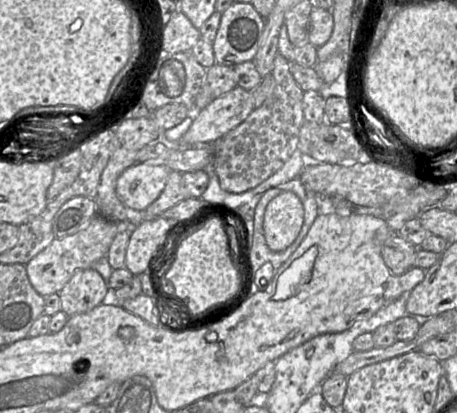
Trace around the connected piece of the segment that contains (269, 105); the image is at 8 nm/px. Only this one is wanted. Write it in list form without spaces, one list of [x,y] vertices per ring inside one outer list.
[[[277,53],[271,72],[275,87],[271,95],[248,117],[217,139],[213,145],[213,167],[220,187],[231,193],[243,193],[262,183],[289,159],[298,148],[299,131],[304,123],[304,91],[294,80],[289,61]]]

